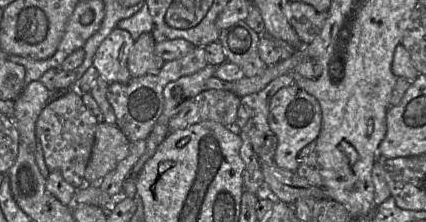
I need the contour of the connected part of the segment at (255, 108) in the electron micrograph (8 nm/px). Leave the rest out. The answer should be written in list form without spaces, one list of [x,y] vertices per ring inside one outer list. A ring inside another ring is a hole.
[[[287,73],[271,81],[258,93],[240,99],[236,125],[250,139],[260,164],[274,163],[278,139],[270,129],[268,114],[272,97],[283,87],[294,84],[294,75]]]

